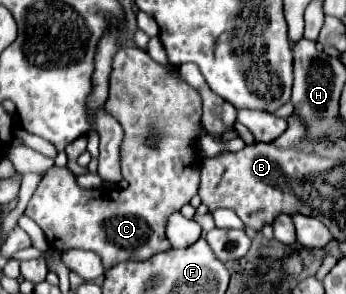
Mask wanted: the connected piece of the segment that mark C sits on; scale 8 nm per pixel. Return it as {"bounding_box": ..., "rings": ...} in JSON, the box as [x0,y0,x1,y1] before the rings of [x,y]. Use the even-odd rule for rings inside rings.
{"bounding_box":[25,48,201,270],"rings":[[[119,48],[113,58],[113,72],[109,80],[109,96],[107,96],[107,112],[111,112],[121,126],[125,128],[125,146],[123,146],[123,176],[129,182],[125,190],[85,190],[77,184],[75,174],[69,168],[53,166],[47,170],[39,188],[31,196],[25,214],[43,230],[49,248],[68,250],[91,250],[101,256],[103,268],[111,270],[115,264],[125,260],[147,260],[153,254],[165,252],[171,248],[165,236],[167,216],[179,212],[181,206],[189,204],[189,200],[197,194],[199,186],[199,160],[195,156],[193,142],[197,140],[199,120],[201,120],[201,96],[195,88],[191,88],[179,74],[179,70],[171,64],[155,62],[147,52],[139,48]],[[155,130],[159,134],[157,148],[147,148],[145,138]]]}

